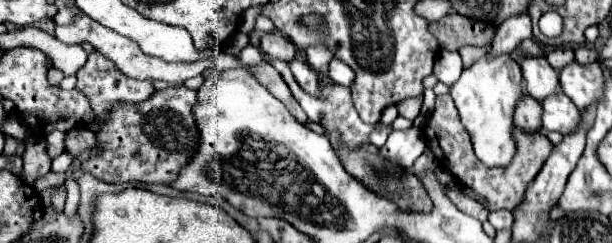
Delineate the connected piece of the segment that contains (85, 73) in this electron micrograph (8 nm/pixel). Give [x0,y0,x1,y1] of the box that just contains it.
[77,51,155,121]

